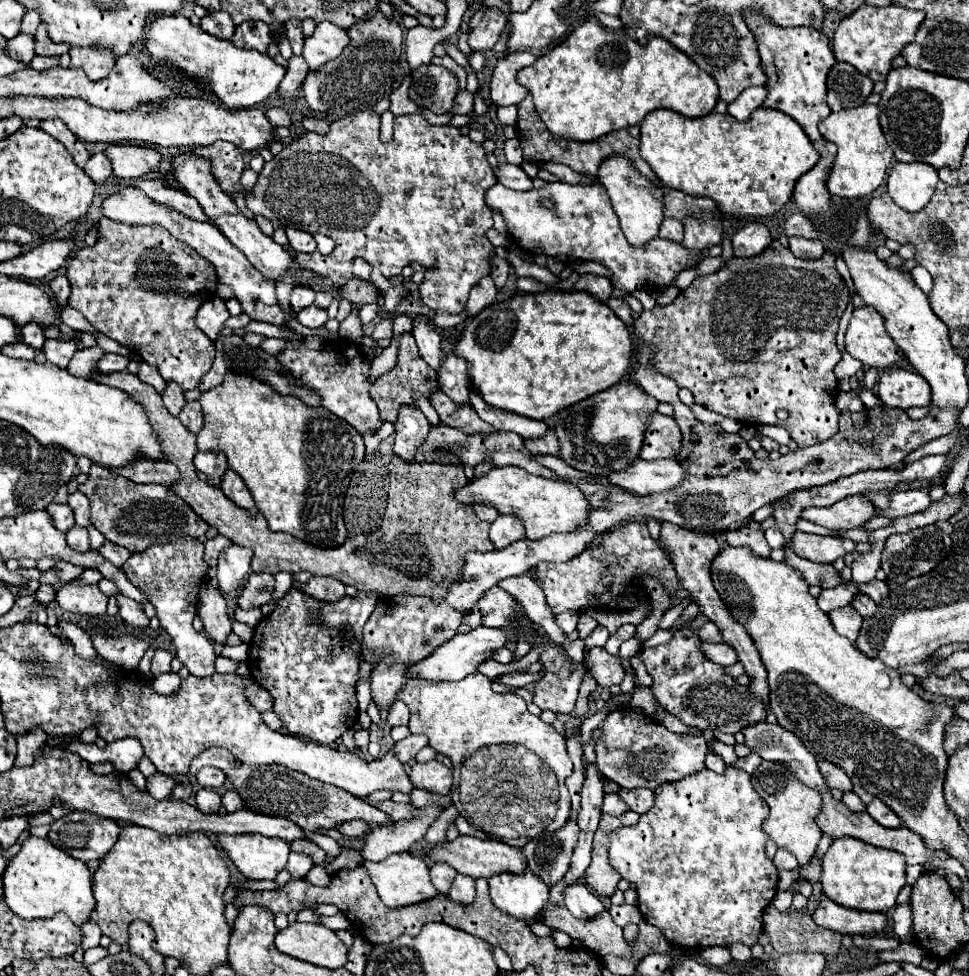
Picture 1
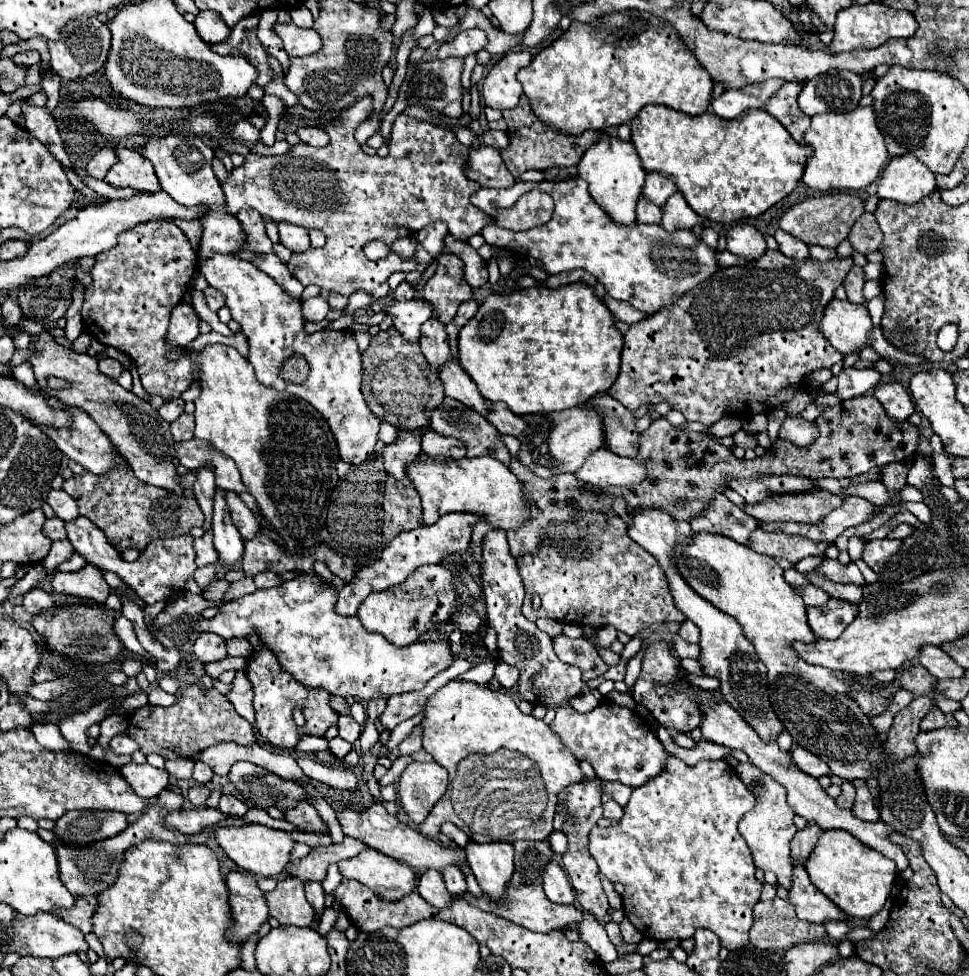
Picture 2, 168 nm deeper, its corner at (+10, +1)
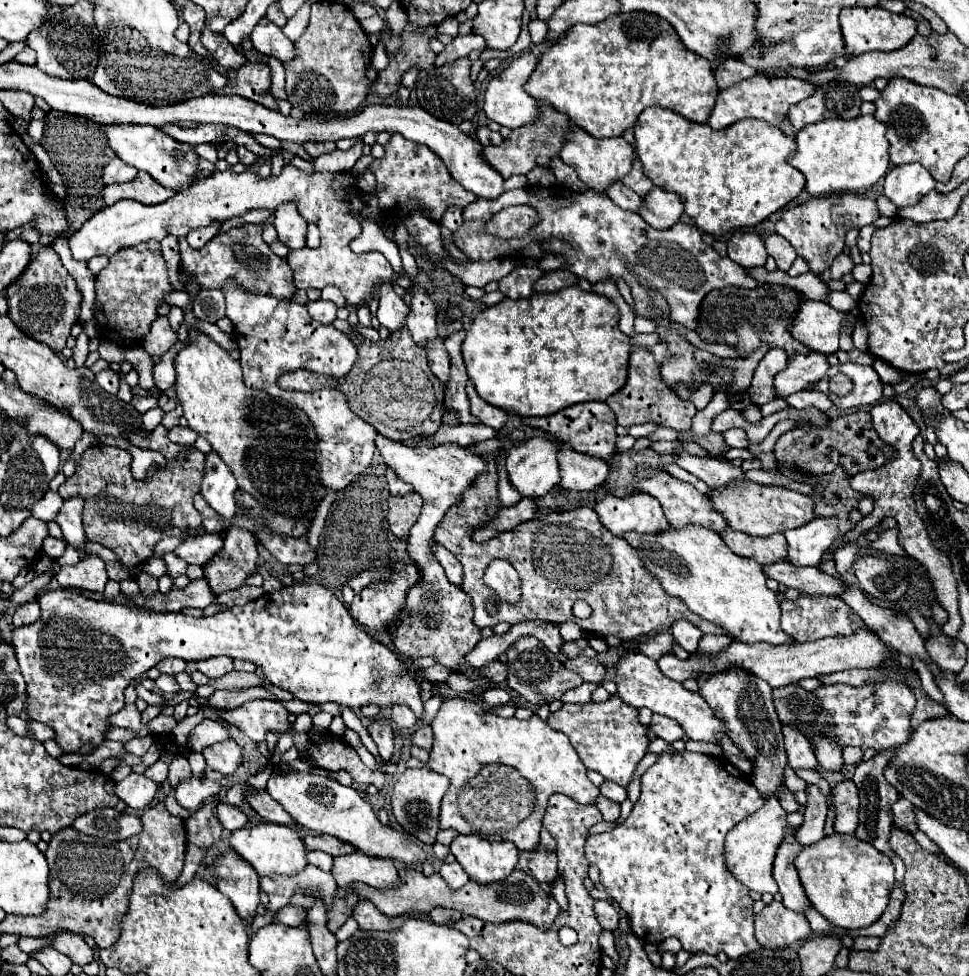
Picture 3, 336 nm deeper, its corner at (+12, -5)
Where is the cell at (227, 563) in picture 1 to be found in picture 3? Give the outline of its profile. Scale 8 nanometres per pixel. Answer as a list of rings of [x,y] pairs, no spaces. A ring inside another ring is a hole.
[[[215,451],[207,455],[205,463],[205,477],[201,481],[201,495],[203,499],[219,513],[223,521],[231,521],[237,513],[235,503],[237,481],[227,469],[227,465],[217,457]]]

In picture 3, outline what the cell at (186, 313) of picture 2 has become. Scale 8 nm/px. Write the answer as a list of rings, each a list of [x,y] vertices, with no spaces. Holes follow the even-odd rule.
[[[165,315],[155,319],[155,325],[151,325],[151,333],[147,335],[147,341],[143,341],[143,349],[149,355],[165,355],[175,343],[177,343],[179,335],[177,331],[173,331],[173,327],[169,325],[169,319]]]

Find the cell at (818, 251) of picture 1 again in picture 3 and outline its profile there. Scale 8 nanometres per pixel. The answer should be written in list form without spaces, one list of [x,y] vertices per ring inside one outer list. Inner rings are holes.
[[[773,233],[773,235],[769,235],[769,237],[765,239],[765,247],[767,247],[767,253],[777,261],[777,267],[779,267],[781,271],[789,271],[789,267],[793,265],[795,257],[797,257],[793,245],[787,243],[785,237]]]

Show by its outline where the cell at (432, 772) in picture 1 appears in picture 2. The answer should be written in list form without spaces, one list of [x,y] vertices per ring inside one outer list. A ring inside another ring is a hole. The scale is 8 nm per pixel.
[[[413,761],[399,777],[399,803],[409,819],[419,825],[425,821],[433,805],[443,797],[447,785],[447,771],[439,763]]]

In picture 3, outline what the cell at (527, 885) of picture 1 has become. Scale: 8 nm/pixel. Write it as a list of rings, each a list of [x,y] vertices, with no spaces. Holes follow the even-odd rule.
[[[459,835],[451,843],[451,853],[467,871],[469,879],[479,885],[503,881],[519,861],[519,851],[513,843],[491,843],[477,835]]]

